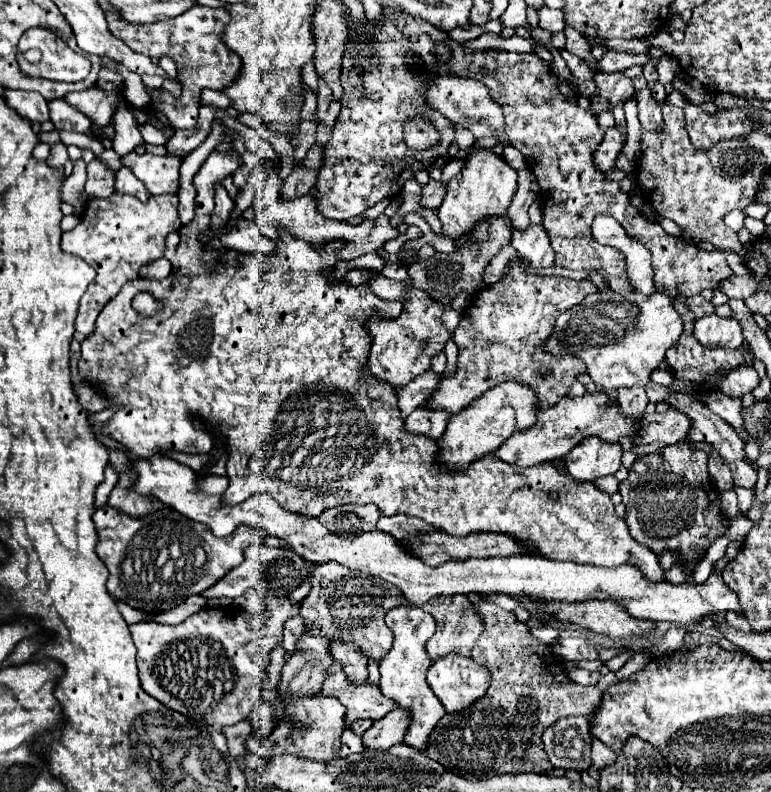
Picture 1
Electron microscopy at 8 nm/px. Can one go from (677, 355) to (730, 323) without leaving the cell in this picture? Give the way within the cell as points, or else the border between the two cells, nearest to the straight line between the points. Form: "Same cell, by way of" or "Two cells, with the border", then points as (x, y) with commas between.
Two cells, with the border (695, 319), (693, 325), (694, 338), (702, 346), (711, 349), (732, 350), (745, 346)

